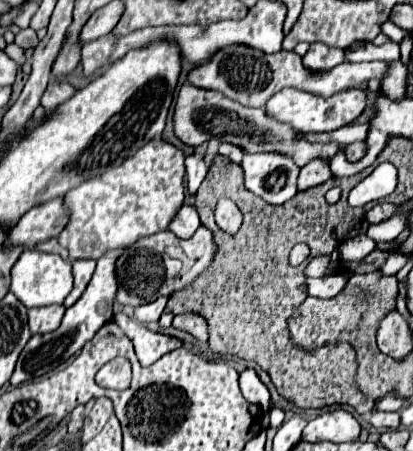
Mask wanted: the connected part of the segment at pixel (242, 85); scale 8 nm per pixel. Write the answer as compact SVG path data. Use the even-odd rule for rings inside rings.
M231 44L227 48L217 50L207 62L195 66L187 80L193 86L205 88L205 90L217 90L225 94L229 100L235 100L243 106L253 106L261 108L265 102L277 94L283 88L297 88L305 90L317 96L333 96L337 92L343 92L353 86L361 86L369 80L377 80L383 84L383 78L389 72L389 62L361 62L361 64L349 64L343 62L331 70L323 72L313 72L303 66L303 58L295 54L293 50L281 50L277 54L265 54L261 50L253 50L245 44Z

